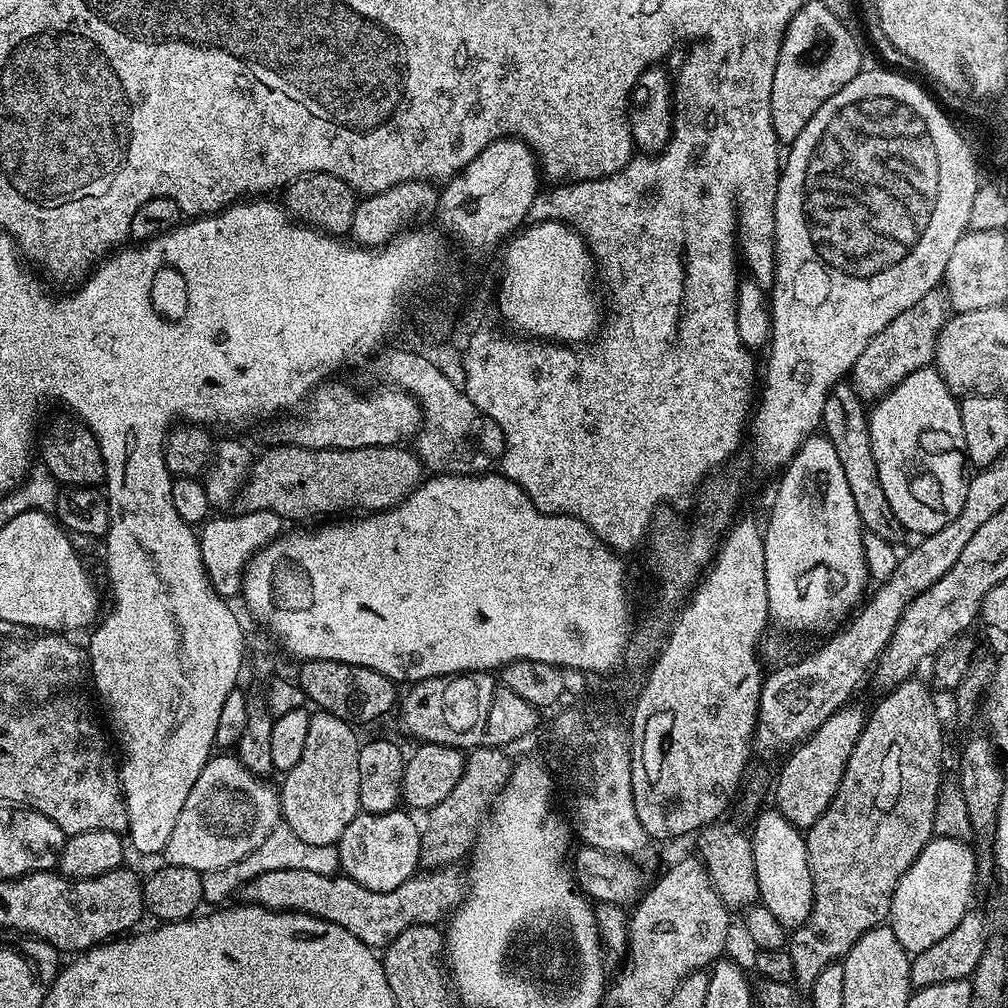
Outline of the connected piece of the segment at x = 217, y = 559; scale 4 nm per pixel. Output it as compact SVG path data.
M270 510L240 512L229 520L212 518L199 529L198 547L202 550L202 562L212 589L225 598L239 597L244 587L244 570L256 552L261 552L270 541L282 532L282 521Z

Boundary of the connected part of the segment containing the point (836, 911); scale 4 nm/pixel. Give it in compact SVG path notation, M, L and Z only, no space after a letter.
M918 679L903 680L895 688L885 691L881 695L884 697L877 702L876 709L870 712L864 721L864 729L862 729L861 736L853 748L853 753L850 754L849 761L846 762L841 784L838 786L837 793L834 794L833 801L830 802L826 814L822 814L822 818L818 818L818 822L814 822L814 826L807 829L808 861L814 882L814 906L810 910L810 918L804 926L791 933L790 943L786 948L788 953L792 955L794 970L796 971L794 980L797 985L811 986L814 978L818 978L818 974L822 974L822 970L826 970L826 966L843 961L844 955L854 946L854 942L858 942L858 938L862 938L862 934L866 934L871 928L881 927L887 921L891 910L891 899L894 898L895 887L898 886L899 879L906 874L911 864L922 854L923 848L934 836L936 803L939 798L941 779L946 772L944 769L944 724L940 721L936 700L932 697L933 689L931 687L928 689Z

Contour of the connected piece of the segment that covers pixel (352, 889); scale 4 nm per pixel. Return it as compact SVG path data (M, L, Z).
M456 866L424 870L389 892L366 890L366 886L343 874L327 876L314 874L311 870L270 870L246 882L238 896L243 903L257 904L275 912L305 912L334 922L334 926L350 930L350 934L368 948L383 950L410 926L439 925L464 901L466 876L460 870Z

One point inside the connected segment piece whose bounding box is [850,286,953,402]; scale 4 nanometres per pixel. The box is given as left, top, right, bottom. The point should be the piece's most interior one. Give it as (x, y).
(909, 343)

